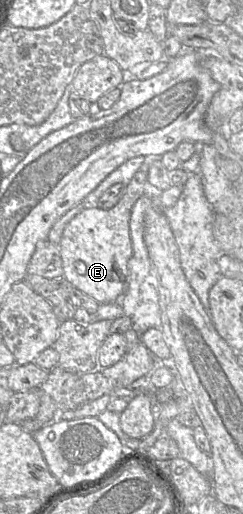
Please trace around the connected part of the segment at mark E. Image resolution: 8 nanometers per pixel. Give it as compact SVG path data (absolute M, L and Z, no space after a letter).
M138 170L126 185L120 201L111 209L89 205L65 227L59 243L64 275L76 289L99 304L119 302L128 287L128 261L133 254L129 220L132 207L143 195L152 192L147 172Z

